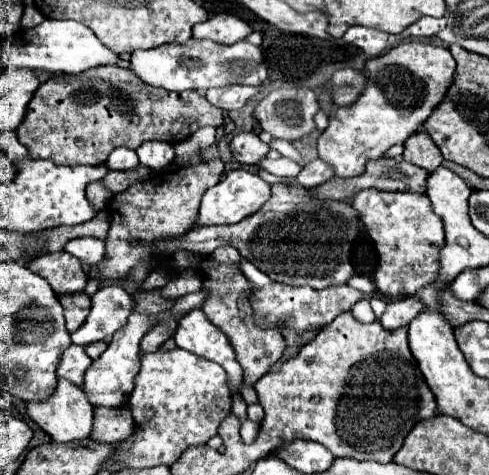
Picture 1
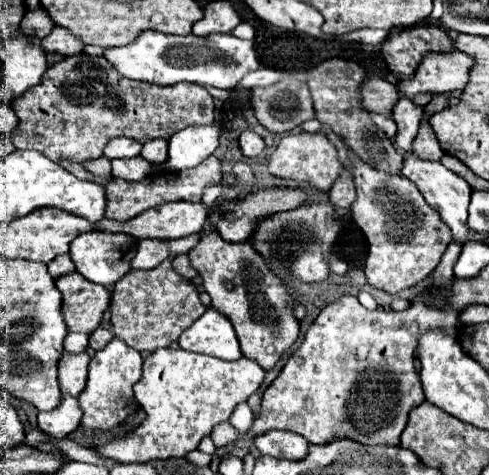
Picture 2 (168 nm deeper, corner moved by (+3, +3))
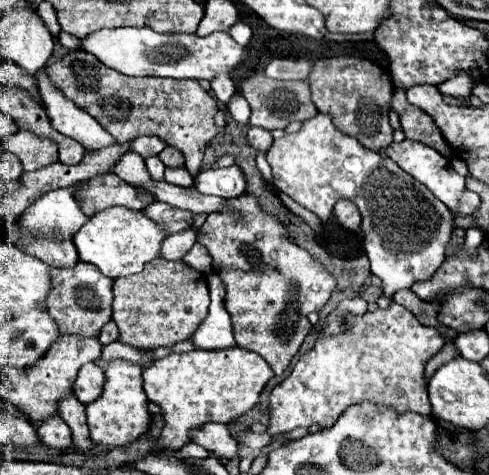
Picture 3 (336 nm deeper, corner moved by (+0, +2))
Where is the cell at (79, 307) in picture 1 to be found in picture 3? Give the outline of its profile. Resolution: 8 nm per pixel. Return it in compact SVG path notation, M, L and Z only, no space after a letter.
M76 263L72 269L52 269L52 291L48 297L48 313L56 319L60 333L76 333L82 337L98 337L104 323L112 319L112 279L96 271L90 263Z

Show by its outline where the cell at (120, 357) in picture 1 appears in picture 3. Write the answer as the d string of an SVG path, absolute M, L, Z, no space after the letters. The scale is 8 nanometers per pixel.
M112 359L104 369L104 389L100 397L86 405L90 439L110 447L122 447L132 443L150 425L148 399L142 389L142 365L128 363L126 359Z

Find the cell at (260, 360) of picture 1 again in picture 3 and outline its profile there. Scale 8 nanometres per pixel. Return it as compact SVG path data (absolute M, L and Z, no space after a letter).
M244 193L242 197L230 199L228 205L232 211L240 211L240 221L230 211L226 211L226 215L208 215L206 223L196 231L196 241L208 249L212 257L212 269L226 285L226 311L232 317L234 339L238 347L258 353L276 375L282 375L312 327L308 313L322 309L322 305L330 299L336 281L316 259L310 257L308 251L294 245L286 237L284 225L276 221L276 217L264 213L258 207L254 195Z

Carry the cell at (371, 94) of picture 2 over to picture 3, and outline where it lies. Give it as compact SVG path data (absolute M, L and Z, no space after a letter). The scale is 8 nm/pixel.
M394 89L390 109L398 113L400 123L402 123L402 131L406 133L406 137L412 137L424 145L430 145L432 149L436 149L444 157L452 155L448 143L440 135L440 129L434 125L432 117L426 115L424 111L420 111L416 105L408 103L404 89Z

